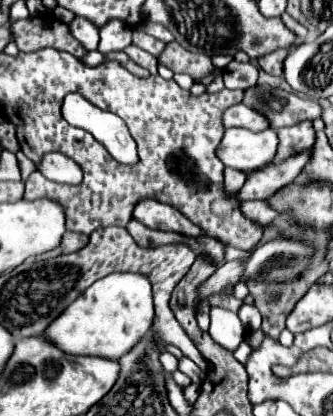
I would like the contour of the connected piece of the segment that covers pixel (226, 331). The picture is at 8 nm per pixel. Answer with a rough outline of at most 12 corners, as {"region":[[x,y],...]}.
{"region":[[210,309],[210,337],[234,351],[244,339],[236,313]]}

